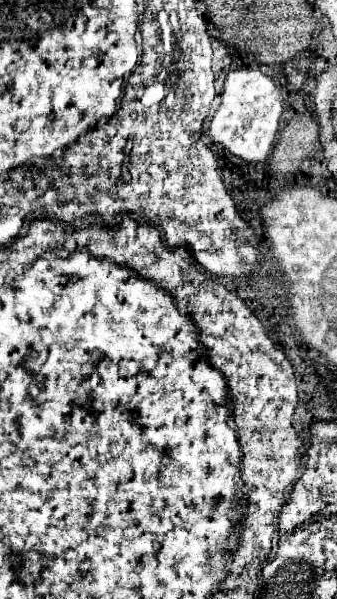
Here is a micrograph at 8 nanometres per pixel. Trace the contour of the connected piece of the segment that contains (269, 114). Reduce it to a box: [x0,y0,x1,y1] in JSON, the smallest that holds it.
[207,73,281,161]

